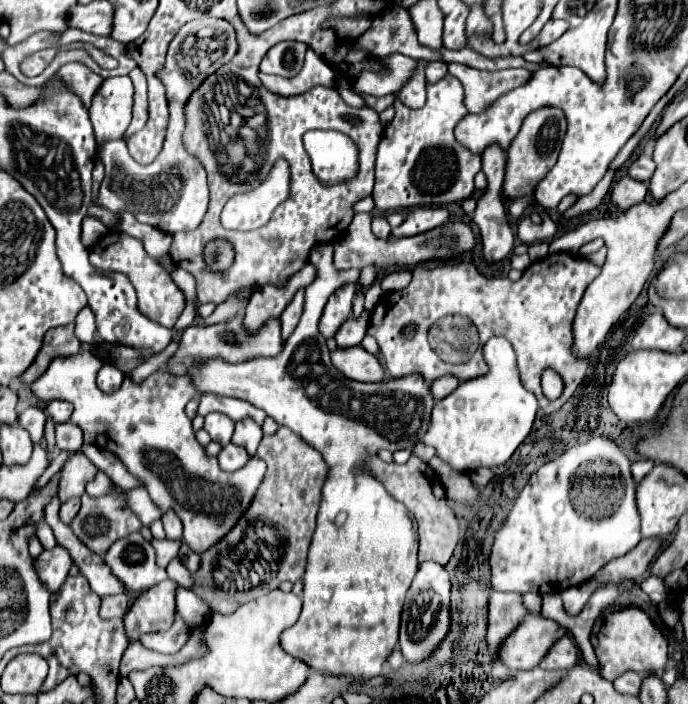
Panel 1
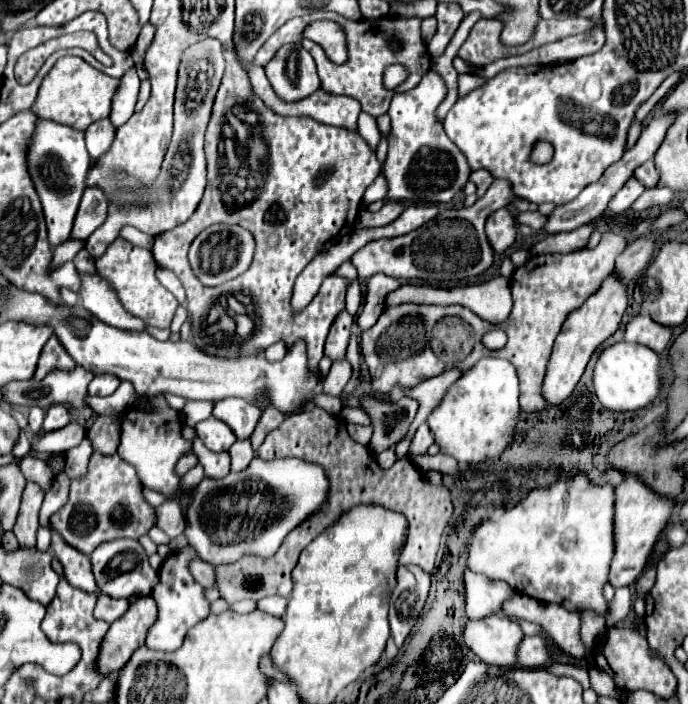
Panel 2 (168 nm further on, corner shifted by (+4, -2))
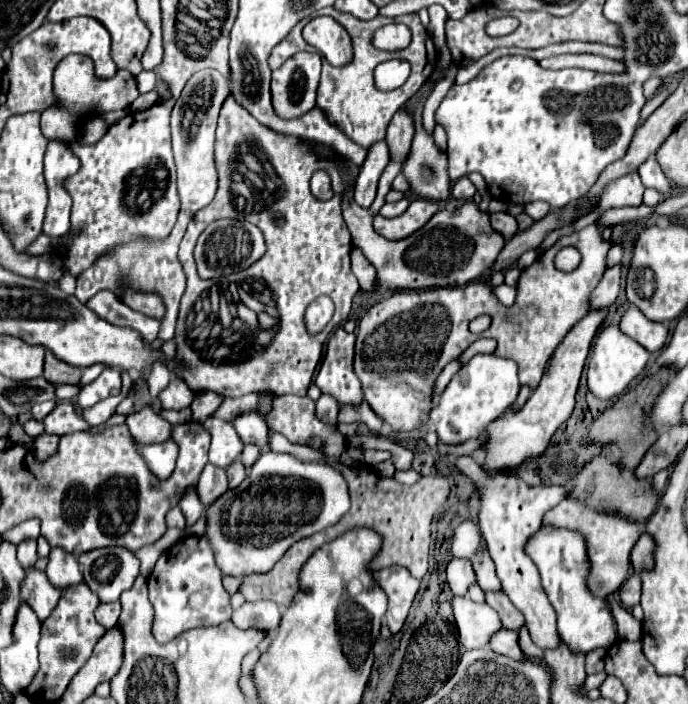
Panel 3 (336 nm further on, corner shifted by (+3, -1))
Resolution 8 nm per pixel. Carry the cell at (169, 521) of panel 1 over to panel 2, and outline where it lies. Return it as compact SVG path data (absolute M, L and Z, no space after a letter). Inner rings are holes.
M164 502L156 508L156 524L170 536L176 538L184 532L186 528L186 518L184 512L180 510L180 506L176 502Z

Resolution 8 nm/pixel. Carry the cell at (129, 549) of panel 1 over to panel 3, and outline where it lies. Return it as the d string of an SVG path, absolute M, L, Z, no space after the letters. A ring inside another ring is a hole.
M121 547L93 549L89 553L81 553L77 561L85 583L103 603L117 601L123 591L131 589L139 575L139 559L129 549Z

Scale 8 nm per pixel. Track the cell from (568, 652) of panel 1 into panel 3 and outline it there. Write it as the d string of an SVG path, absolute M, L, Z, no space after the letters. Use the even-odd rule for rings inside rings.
M499 629L497 633L493 633L493 637L489 639L489 647L495 653L507 655L511 659L523 659L523 653L519 649L517 643L517 631L509 631L509 629Z

